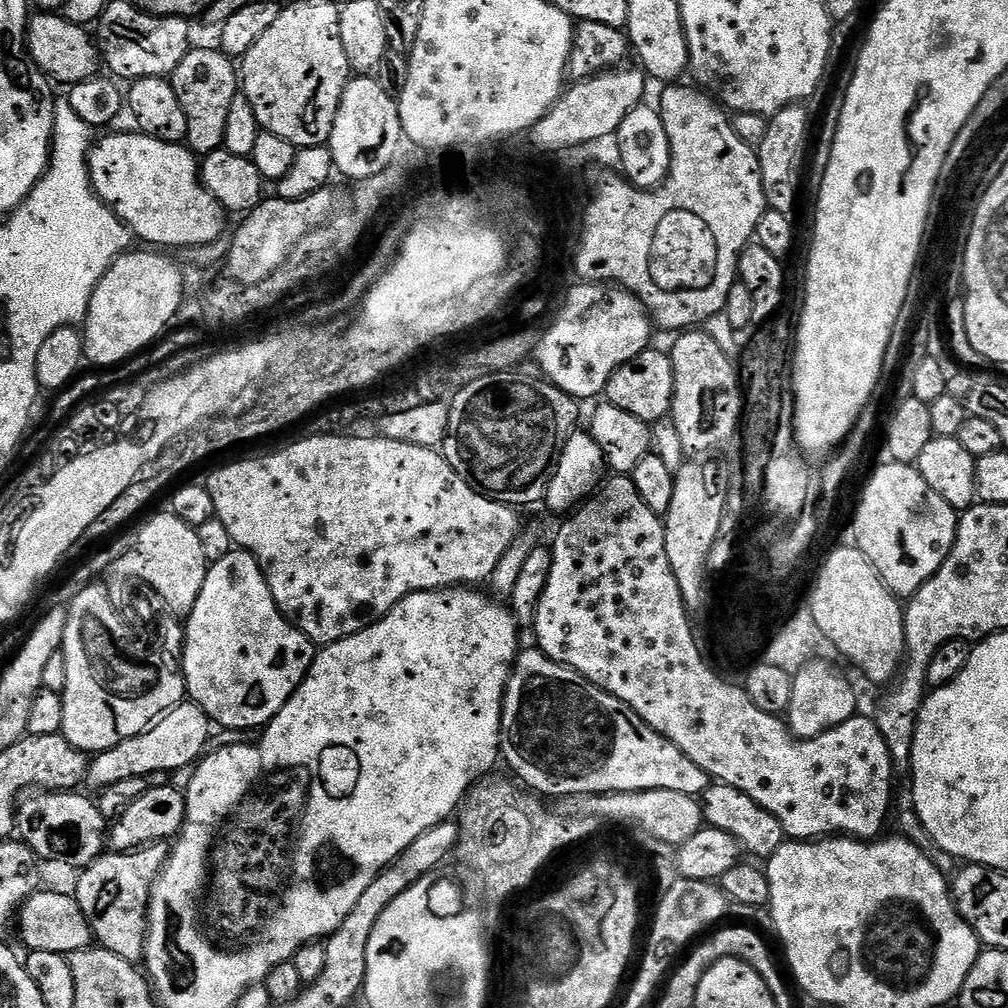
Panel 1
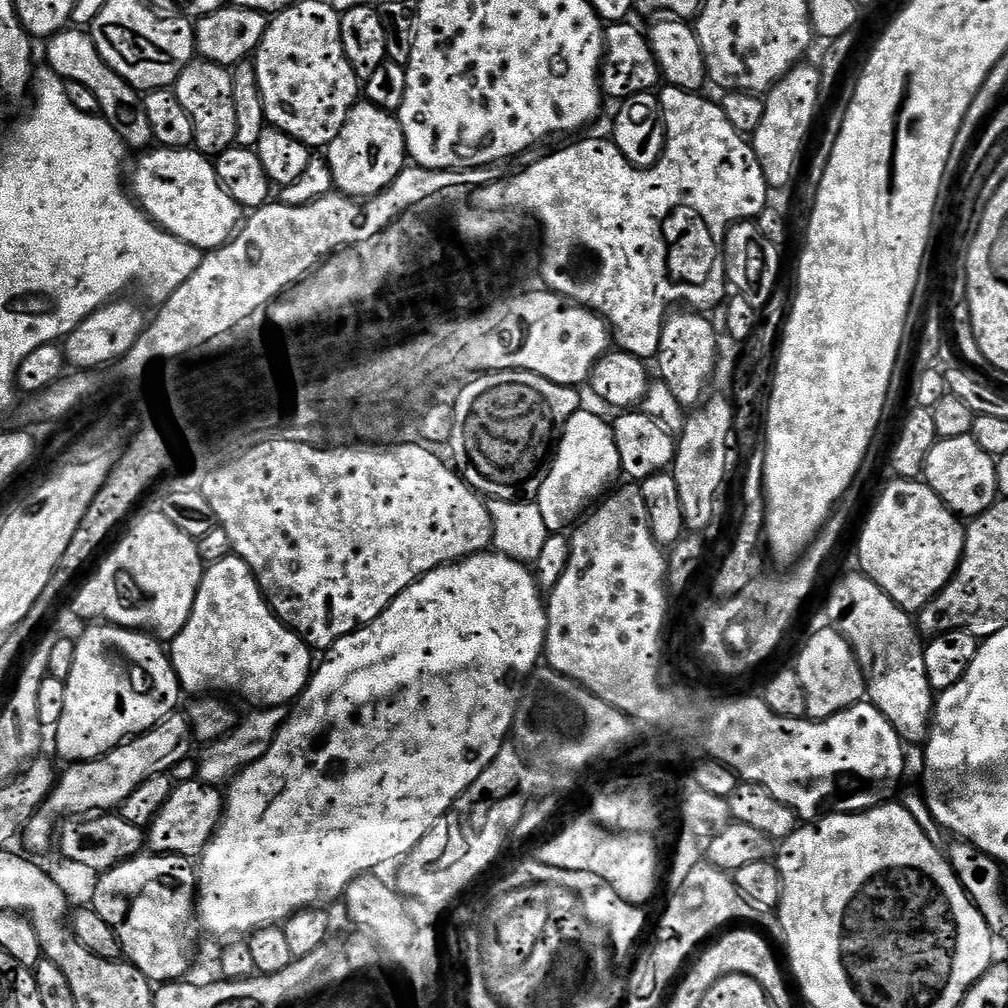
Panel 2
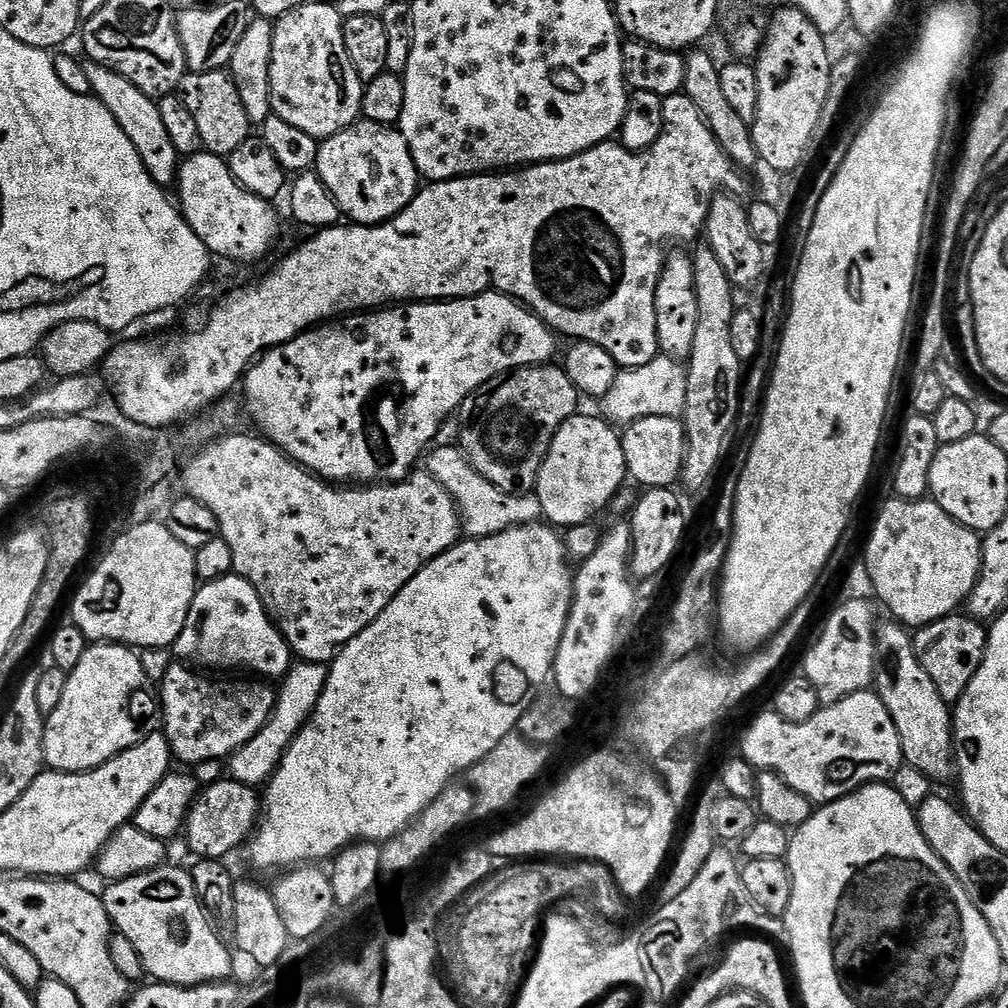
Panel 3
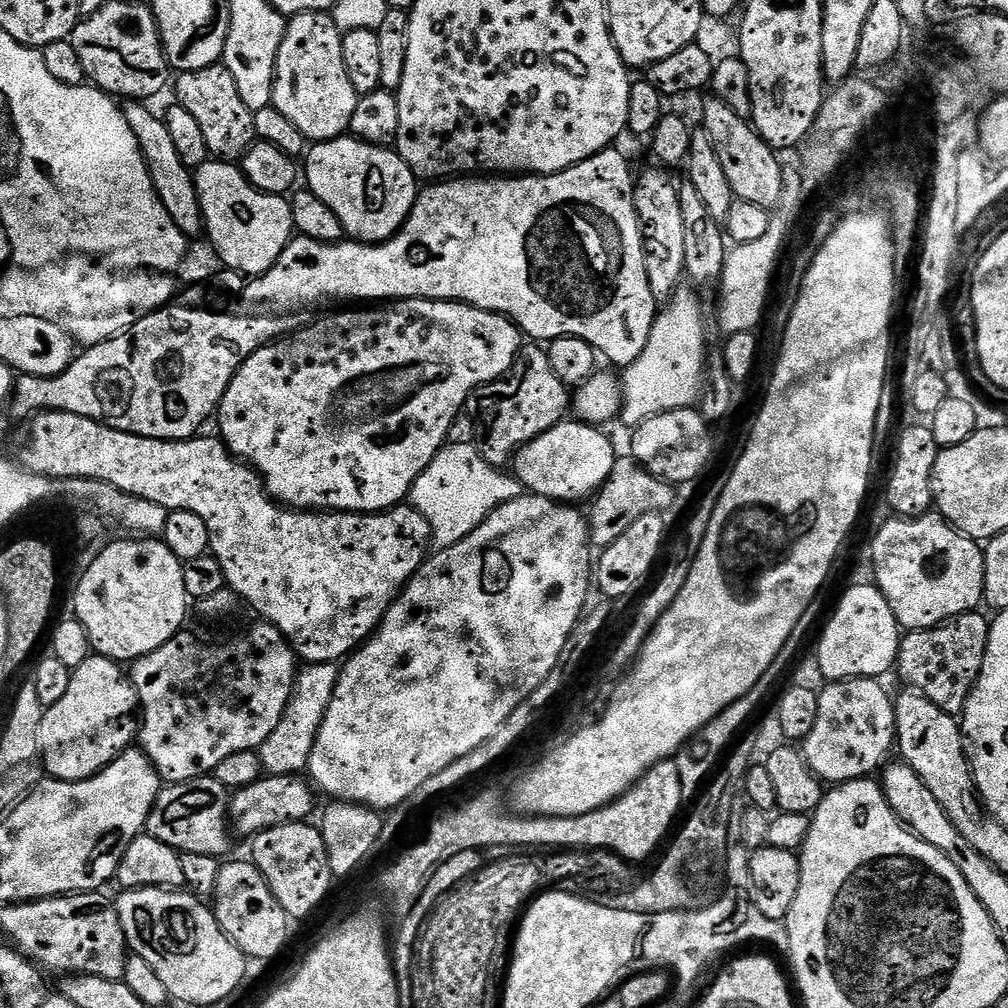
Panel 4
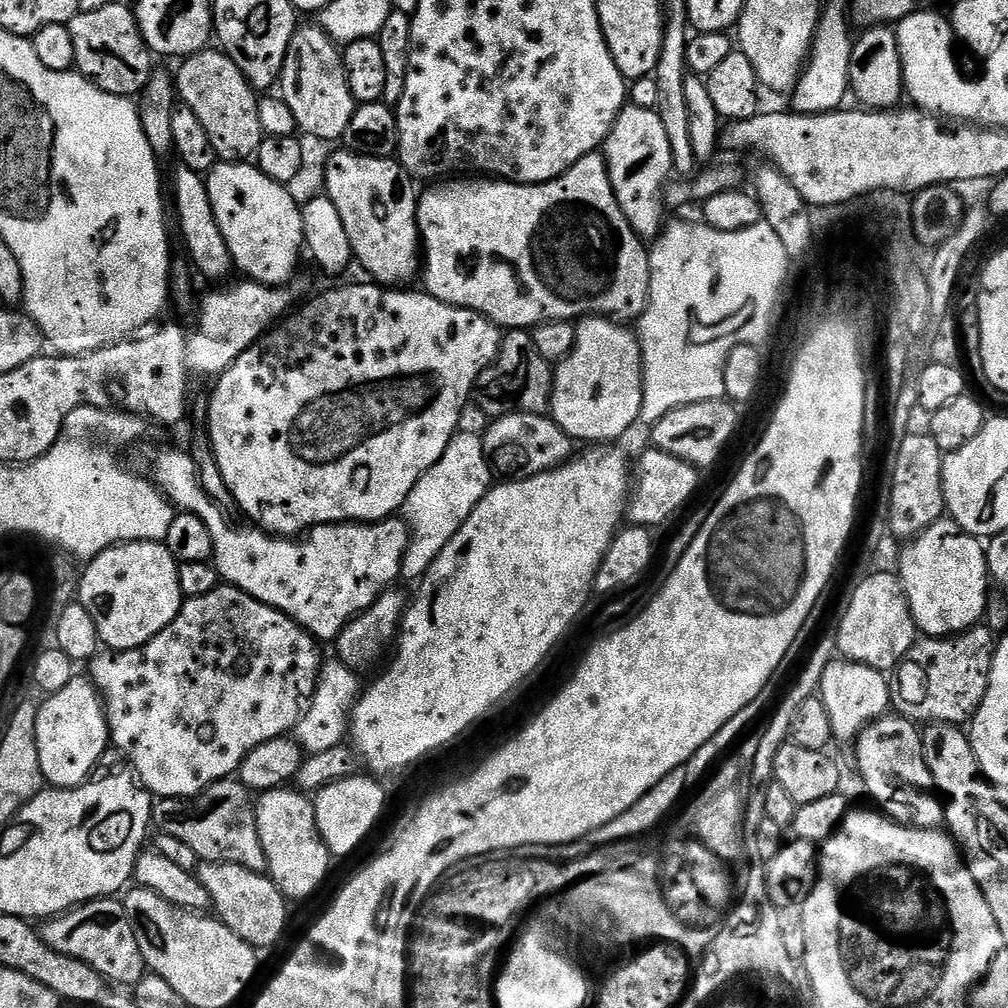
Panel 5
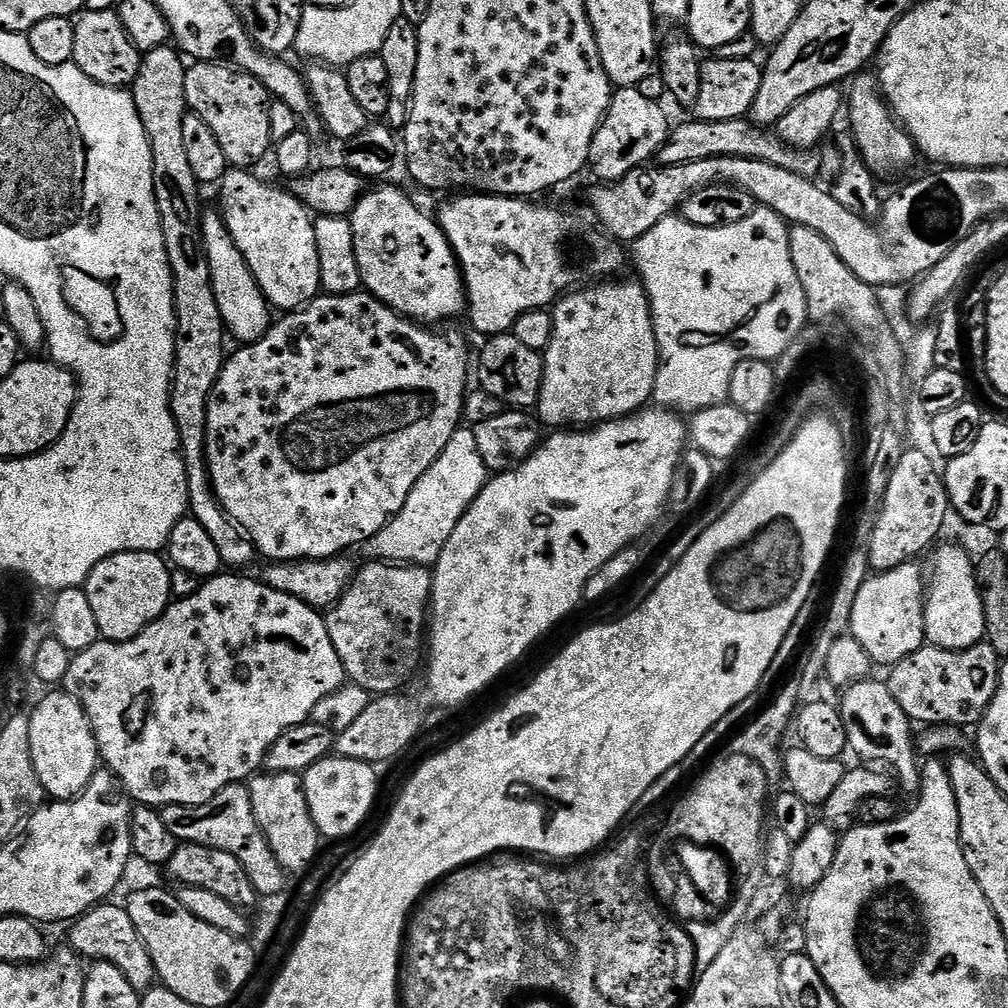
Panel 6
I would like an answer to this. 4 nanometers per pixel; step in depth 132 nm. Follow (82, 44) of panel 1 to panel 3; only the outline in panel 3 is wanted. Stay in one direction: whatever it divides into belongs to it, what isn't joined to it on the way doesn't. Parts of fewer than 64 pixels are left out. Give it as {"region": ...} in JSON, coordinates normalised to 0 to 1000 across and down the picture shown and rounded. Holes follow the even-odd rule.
{"region":[[[87,62],[82,64],[82,68],[85,77],[89,77],[90,94],[99,99],[101,105],[109,109],[109,113],[113,113],[113,121],[117,121],[117,125],[121,125],[121,130],[125,132],[125,137],[133,141],[133,149],[137,149],[137,157],[141,157],[141,165],[145,165],[149,177],[153,177],[153,181],[160,187],[170,188],[179,170],[181,157],[177,149],[173,149],[169,136],[163,128],[161,113],[157,113],[156,100],[152,96],[141,93],[141,89],[137,89],[133,81],[121,77],[121,73],[105,65]]]}

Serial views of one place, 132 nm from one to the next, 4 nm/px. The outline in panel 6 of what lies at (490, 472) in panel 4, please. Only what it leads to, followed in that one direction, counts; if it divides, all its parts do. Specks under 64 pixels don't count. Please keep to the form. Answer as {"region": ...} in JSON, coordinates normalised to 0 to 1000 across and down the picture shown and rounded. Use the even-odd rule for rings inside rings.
{"region":[[[464,423],[453,425],[442,446],[438,446],[437,455],[427,462],[427,466],[423,466],[423,470],[419,470],[411,486],[407,486],[396,510],[390,512],[378,528],[371,530],[371,534],[356,541],[355,548],[365,558],[392,558],[402,562],[432,561],[442,538],[446,538],[446,530],[450,530],[450,522],[454,522],[458,510],[462,510],[485,475],[484,463],[478,458],[478,450],[474,450],[471,428]]]}

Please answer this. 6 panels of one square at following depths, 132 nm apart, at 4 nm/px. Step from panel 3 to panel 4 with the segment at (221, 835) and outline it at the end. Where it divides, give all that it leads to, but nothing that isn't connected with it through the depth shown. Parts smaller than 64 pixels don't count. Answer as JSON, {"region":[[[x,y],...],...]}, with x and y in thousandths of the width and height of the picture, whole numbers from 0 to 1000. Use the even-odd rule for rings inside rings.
{"region":[[[259,769],[251,778],[233,783],[226,795],[226,815],[229,824],[235,830],[249,831],[265,821],[280,819],[288,815],[302,815],[313,802],[313,790],[311,779],[301,769],[268,770]]]}

